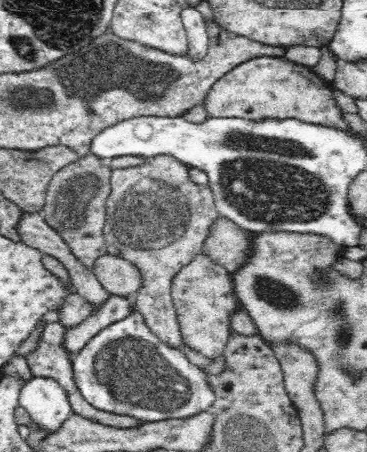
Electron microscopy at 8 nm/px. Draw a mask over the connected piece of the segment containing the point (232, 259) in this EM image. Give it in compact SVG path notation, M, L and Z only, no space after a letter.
M218 216L204 240L201 252L224 267L228 274L232 274L245 263L253 236L254 234L240 229L231 220Z

